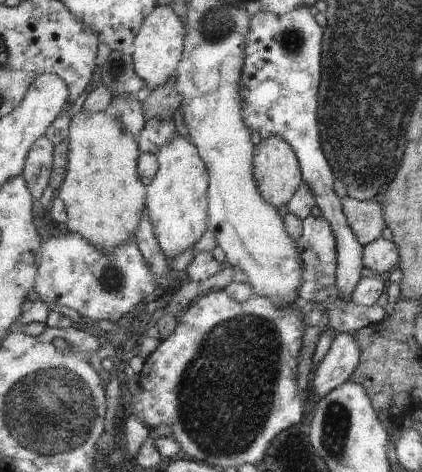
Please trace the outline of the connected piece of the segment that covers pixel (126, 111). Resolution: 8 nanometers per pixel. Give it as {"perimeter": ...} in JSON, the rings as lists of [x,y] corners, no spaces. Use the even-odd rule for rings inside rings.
{"perimeter":[[[136,94],[134,96],[126,96],[126,98],[113,96],[107,112],[116,118],[120,118],[124,122],[126,130],[139,137],[144,132],[148,121],[144,105],[143,96]]]}

